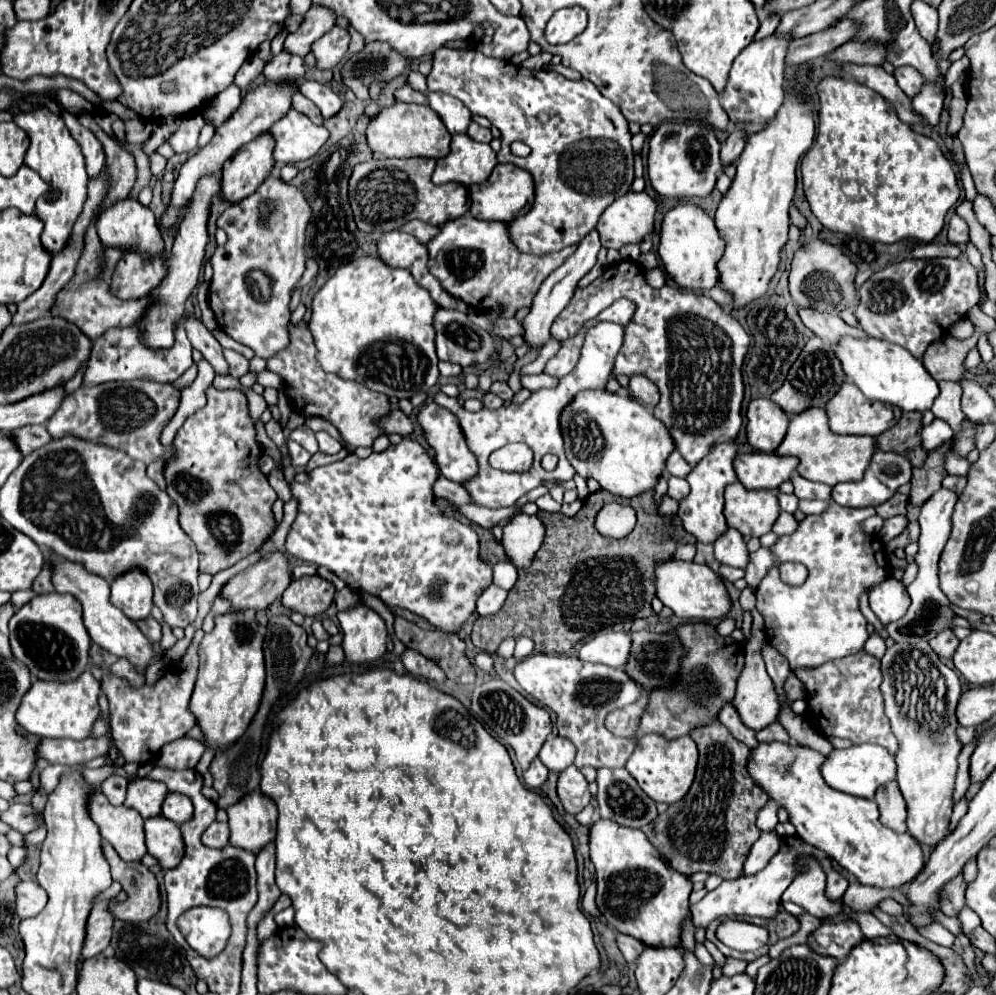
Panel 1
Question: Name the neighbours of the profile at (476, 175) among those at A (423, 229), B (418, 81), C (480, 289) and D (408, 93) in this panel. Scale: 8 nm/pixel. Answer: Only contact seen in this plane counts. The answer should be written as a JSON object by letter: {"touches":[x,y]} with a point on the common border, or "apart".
{"A":"apart","B":"apart","C":"apart","D":"apart"}

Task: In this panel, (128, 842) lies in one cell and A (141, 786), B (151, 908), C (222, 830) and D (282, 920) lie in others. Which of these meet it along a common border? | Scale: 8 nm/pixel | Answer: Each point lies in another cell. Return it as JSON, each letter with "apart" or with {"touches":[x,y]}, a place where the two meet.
{"A":{"touches":[134,809]},"B":{"touches":[118,854]},"C":"apart","D":"apart"}

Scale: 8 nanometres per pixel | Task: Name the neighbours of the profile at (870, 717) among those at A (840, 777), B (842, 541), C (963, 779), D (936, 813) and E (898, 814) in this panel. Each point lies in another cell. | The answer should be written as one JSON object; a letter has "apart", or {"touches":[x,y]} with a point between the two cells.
{"A":{"touches":[876,744]},"B":{"touches":[828,661]},"C":"apart","D":{"touches":[887,716]},"E":"apart"}

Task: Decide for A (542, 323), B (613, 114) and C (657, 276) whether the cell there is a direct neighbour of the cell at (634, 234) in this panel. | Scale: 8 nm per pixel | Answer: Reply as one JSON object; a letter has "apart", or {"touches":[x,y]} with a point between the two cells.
{"A":{"touches":[598,237]},"B":{"touches":[608,206]},"C":"apart"}

